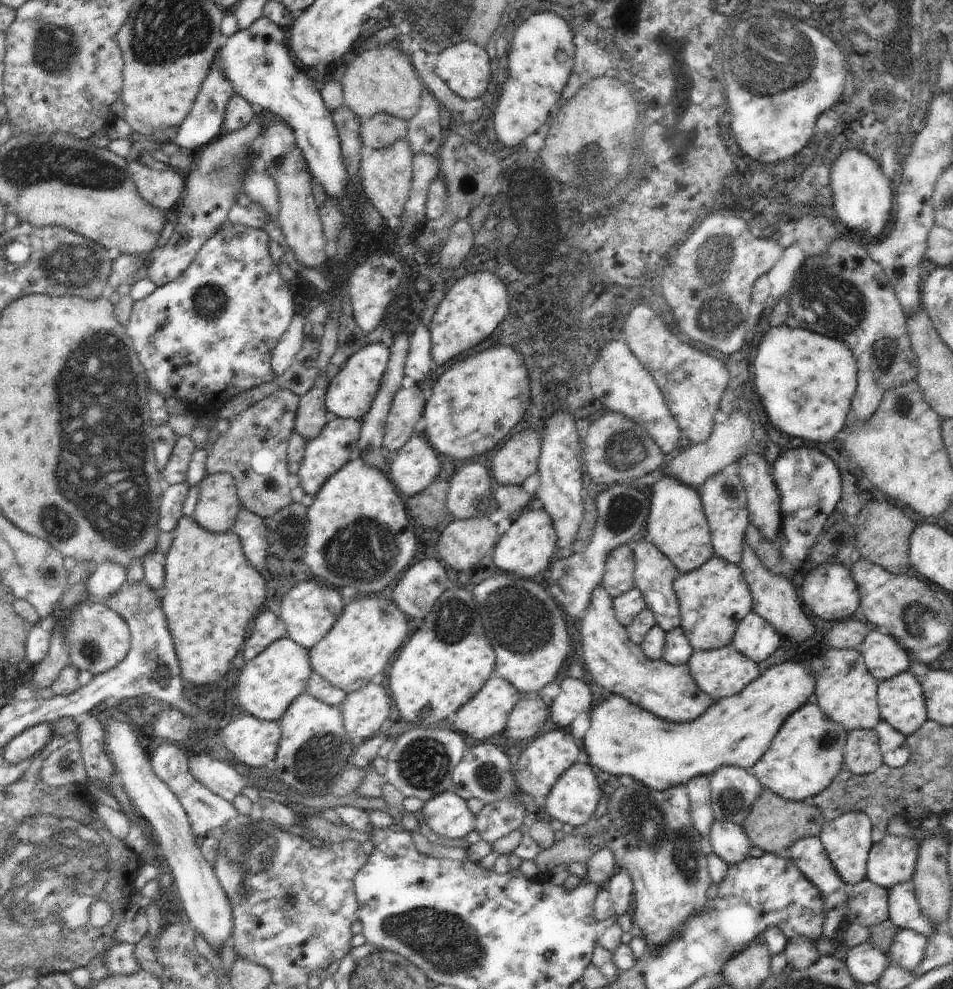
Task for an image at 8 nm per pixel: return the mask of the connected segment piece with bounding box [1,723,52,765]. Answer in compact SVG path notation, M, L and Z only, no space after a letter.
M40 723L24 730L2 750L5 764L17 765L36 756L52 740L52 723Z

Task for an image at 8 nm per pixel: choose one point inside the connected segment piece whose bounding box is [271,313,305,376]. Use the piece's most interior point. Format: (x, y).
(291, 342)

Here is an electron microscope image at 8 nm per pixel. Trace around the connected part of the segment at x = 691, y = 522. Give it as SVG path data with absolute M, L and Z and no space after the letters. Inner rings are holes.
M664 475L652 485L645 539L651 542L682 573L700 568L713 557L711 530L698 489L684 484L674 475Z

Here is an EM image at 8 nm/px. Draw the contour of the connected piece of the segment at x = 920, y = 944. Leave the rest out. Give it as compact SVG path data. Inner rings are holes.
M900 929L894 937L891 948L887 950L887 964L902 967L905 971L912 972L924 958L927 939L912 929Z

